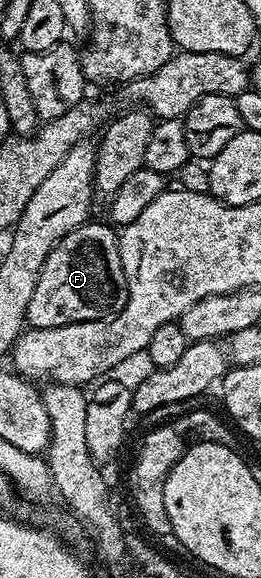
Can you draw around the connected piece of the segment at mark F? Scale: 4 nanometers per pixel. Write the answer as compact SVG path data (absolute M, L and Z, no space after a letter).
M87 222L72 230L48 254L36 282L32 302L28 302L26 323L30 328L63 328L69 324L109 320L126 304L126 279L120 262L118 236L106 224Z

